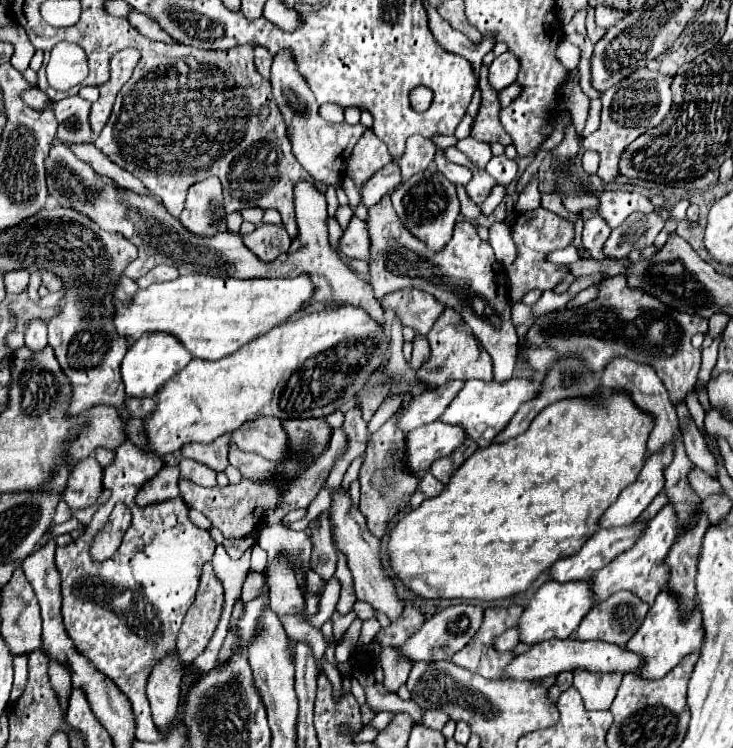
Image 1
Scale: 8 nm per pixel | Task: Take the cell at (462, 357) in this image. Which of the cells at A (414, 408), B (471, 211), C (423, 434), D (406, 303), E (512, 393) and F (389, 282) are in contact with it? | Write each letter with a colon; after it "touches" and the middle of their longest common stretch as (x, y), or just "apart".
A: touches (446, 382)
B: apart
C: apart
D: touches (435, 321)
E: touches (479, 379)
F: touches (475, 337)

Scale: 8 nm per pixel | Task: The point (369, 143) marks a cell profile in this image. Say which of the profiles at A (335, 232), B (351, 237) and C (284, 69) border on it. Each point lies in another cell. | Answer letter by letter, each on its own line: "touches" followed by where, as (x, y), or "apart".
A: apart
B: apart
C: touches (351, 151)

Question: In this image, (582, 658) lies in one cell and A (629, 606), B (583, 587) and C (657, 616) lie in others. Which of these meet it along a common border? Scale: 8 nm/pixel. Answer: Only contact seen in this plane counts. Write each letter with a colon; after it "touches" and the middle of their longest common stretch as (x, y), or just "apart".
A: touches (598, 640)
B: touches (552, 639)
C: touches (638, 655)

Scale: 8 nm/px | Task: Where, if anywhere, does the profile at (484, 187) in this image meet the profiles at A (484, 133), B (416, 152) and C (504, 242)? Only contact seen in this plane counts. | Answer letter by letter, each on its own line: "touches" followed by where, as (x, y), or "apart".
A: apart
B: apart
C: apart

